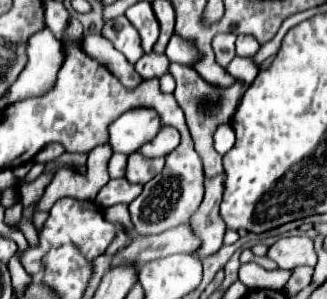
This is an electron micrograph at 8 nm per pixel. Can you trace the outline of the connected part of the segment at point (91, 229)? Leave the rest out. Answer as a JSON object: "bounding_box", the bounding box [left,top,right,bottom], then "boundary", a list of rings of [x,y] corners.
{"bounding_box":[20,197,116,277],"boundary":[[[62,197],[54,203],[54,207],[44,223],[44,229],[38,233],[40,245],[36,249],[26,249],[26,253],[20,257],[20,261],[22,261],[22,267],[26,269],[26,273],[36,277],[38,273],[44,271],[44,257],[48,255],[48,251],[72,243],[86,259],[94,259],[106,251],[106,247],[110,245],[114,235],[116,235],[116,227],[104,219],[102,207],[98,207],[94,201],[78,201],[72,197]]]}

